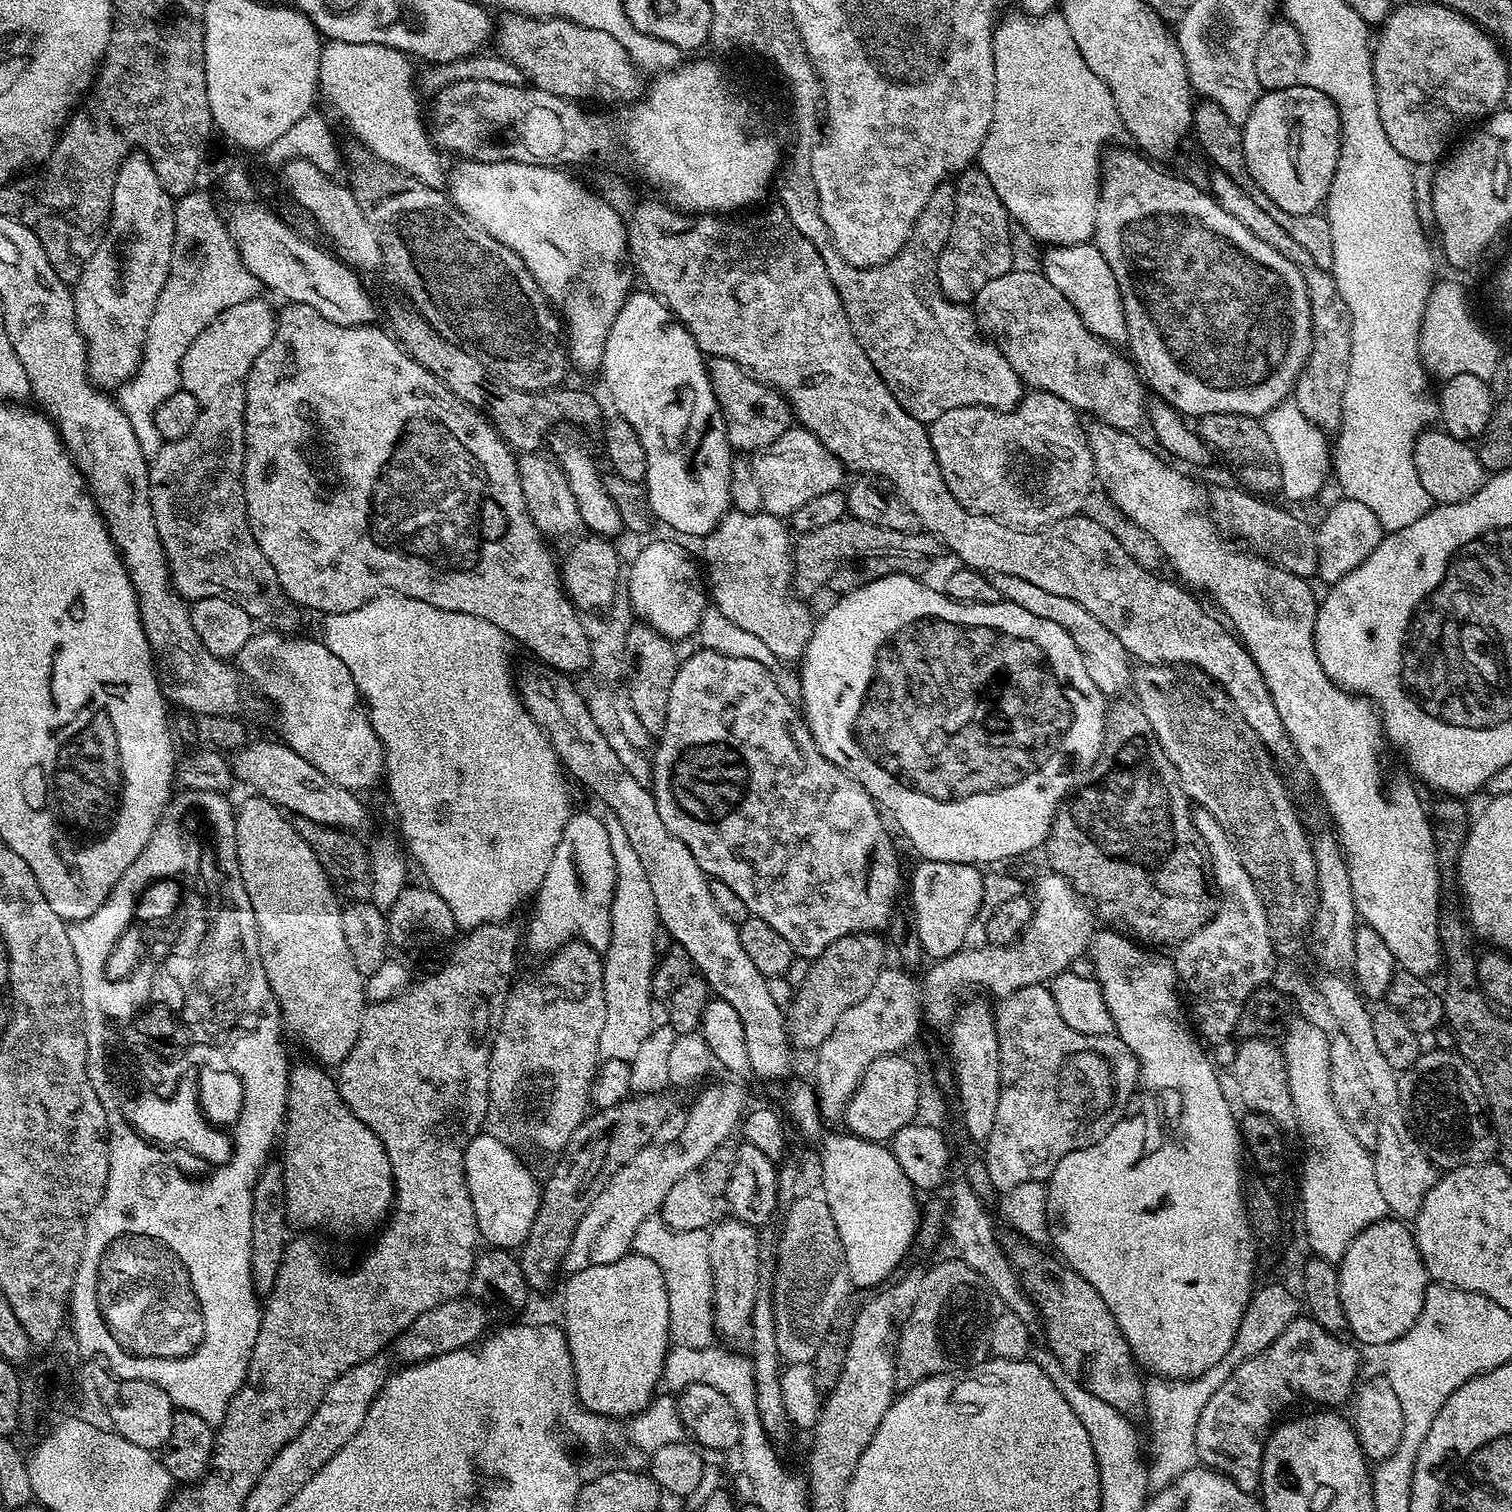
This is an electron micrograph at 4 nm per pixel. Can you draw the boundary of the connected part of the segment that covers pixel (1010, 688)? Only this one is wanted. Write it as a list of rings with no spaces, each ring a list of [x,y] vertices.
[[[896,570],[891,576],[879,576],[852,592],[843,593],[833,599],[836,601],[821,616],[819,613],[812,626],[812,637],[798,661],[803,723],[805,720],[812,731],[810,740],[815,748],[834,766],[859,782],[889,817],[896,816],[897,826],[921,852],[919,855],[923,859],[992,866],[995,860],[1023,857],[1031,848],[1039,849],[1043,845],[1058,805],[1069,795],[1068,775],[1072,768],[1068,763],[1072,760],[1076,768],[1088,768],[1097,763],[1104,747],[1106,696],[1090,680],[1083,654],[1062,626],[1007,602],[963,604],[961,600],[945,596],[939,587],[931,588],[924,583],[928,582]]]

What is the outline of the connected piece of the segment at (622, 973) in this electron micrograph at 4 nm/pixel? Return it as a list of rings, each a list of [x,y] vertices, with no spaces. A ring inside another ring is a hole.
[[[614,814],[602,820],[610,838],[610,850],[616,867],[616,888],[612,891],[610,942],[603,949],[604,989],[606,990],[606,1026],[602,1026],[599,1055],[605,1060],[631,1061],[642,1042],[654,1030],[652,1024],[652,969],[658,958],[656,928],[658,917],[654,893],[622,822]]]

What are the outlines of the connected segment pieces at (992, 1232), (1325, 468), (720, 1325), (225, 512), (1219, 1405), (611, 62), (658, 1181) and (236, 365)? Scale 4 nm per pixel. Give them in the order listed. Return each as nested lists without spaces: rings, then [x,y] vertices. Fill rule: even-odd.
[[[963,1178],[953,1179],[950,1183],[950,1198],[948,1197],[949,1216],[946,1225],[946,1232],[949,1239],[953,1240],[959,1252],[959,1257],[978,1273],[990,1285],[995,1297],[1005,1303],[1003,1304],[1009,1311],[1019,1315],[1025,1323],[1031,1323],[1034,1314],[1024,1289],[1020,1285],[1019,1276],[1013,1270],[1008,1256],[1005,1255],[999,1235],[991,1216],[986,1212],[985,1203],[970,1186],[968,1180]]]
[[[1284,400],[1274,407],[1269,413],[1262,418],[1263,426],[1268,434],[1269,439],[1275,447],[1278,476],[1282,480],[1285,494],[1294,500],[1304,500],[1316,495],[1322,488],[1326,474],[1330,472],[1330,442],[1326,440],[1325,431],[1316,424],[1315,421],[1309,419],[1307,415],[1295,404],[1295,401]]]
[[[735,1218],[717,1219],[708,1232],[714,1328],[724,1336],[736,1336],[749,1327],[760,1284],[760,1236],[755,1227]]]
[[[229,395],[223,403],[205,407],[200,421],[186,438],[168,442],[148,465],[150,506],[158,538],[168,555],[168,570],[175,592],[185,602],[222,598],[242,606],[254,618],[264,616],[281,595],[278,574],[262,554],[252,533],[246,514],[244,497],[244,401],[239,395]]]
[[[1297,1315],[1268,1348],[1242,1361],[1226,1378],[1226,1382],[1214,1391],[1206,1406],[1202,1407],[1200,1416],[1195,1419],[1197,1449],[1201,1453],[1209,1452],[1213,1460],[1211,1463],[1224,1475],[1231,1476],[1237,1486],[1255,1493],[1260,1483],[1260,1463],[1264,1457],[1264,1447],[1268,1445],[1272,1429],[1291,1404],[1296,1404],[1299,1400],[1309,1400],[1316,1404],[1312,1406],[1323,1406],[1332,1410],[1340,1406],[1336,1404],[1349,1403],[1358,1384],[1356,1371],[1360,1368],[1360,1356],[1346,1341],[1340,1339],[1344,1338],[1337,1333],[1328,1332],[1311,1315]]]
[[[509,11],[501,18],[500,24],[498,20],[495,25],[494,44],[495,40],[499,57],[516,66],[531,87],[577,102],[585,102],[591,96],[600,100],[627,101],[637,95],[638,69],[606,30],[587,28],[572,20]]]
[[[718,1084],[702,1091],[696,1102],[687,1109],[686,1129],[678,1134],[678,1138],[670,1143],[648,1145],[639,1151],[626,1166],[620,1167],[608,1180],[607,1186],[588,1207],[582,1222],[575,1230],[570,1249],[564,1255],[561,1264],[563,1271],[571,1274],[581,1272],[589,1265],[609,1265],[610,1262],[616,1262],[627,1255],[631,1251],[638,1226],[659,1211],[667,1191],[674,1186],[675,1182],[680,1181],[683,1177],[693,1175],[713,1150],[721,1147],[727,1141],[725,1139],[731,1134],[734,1126],[737,1127],[741,1121],[745,1111],[743,1108],[744,1092],[734,1084]]]
[[[264,298],[240,304],[231,312],[219,316],[207,330],[198,334],[198,338],[194,338],[190,350],[186,350],[178,369],[180,388],[189,392],[201,406],[219,401],[232,390],[227,388],[247,381],[248,372],[254,366],[258,354],[262,354],[262,350],[266,350],[274,338],[277,319],[274,308],[272,312]]]

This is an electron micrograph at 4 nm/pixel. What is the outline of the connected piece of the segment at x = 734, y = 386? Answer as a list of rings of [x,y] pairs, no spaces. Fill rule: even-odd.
[[[711,357],[706,367],[708,381],[712,383],[712,393],[716,396],[716,405],[724,420],[728,446],[733,453],[755,454],[789,431],[794,420],[792,410],[775,388],[761,384],[756,377],[749,376],[742,366],[730,362],[730,358]]]

